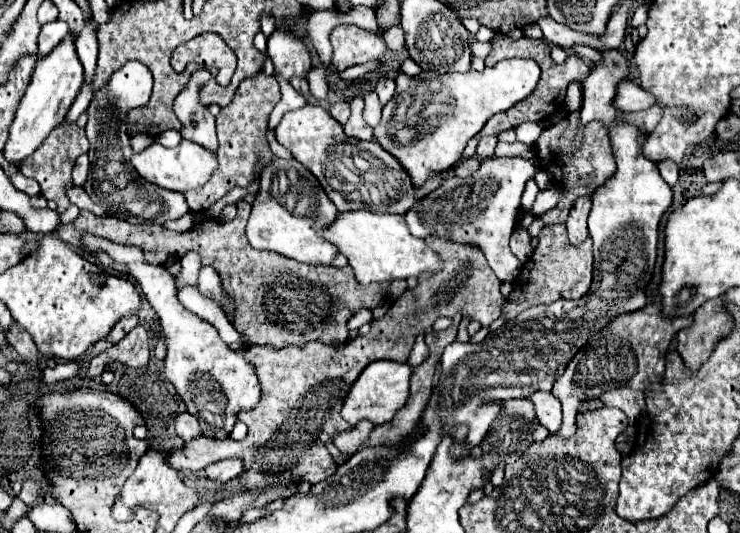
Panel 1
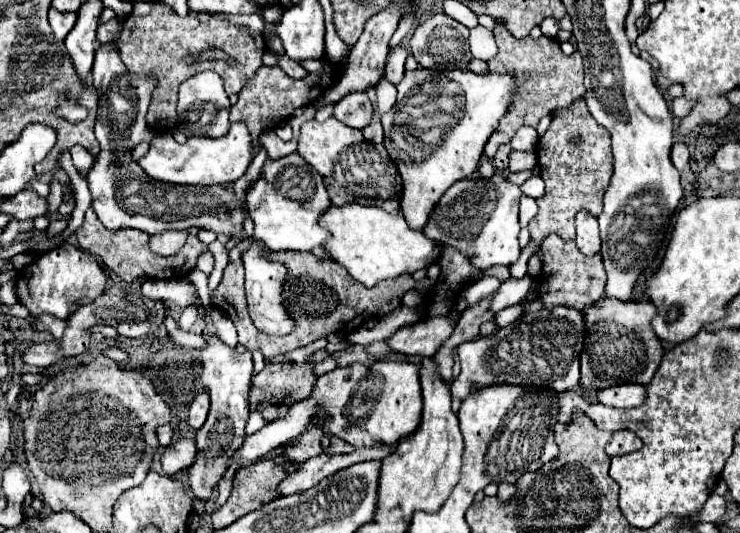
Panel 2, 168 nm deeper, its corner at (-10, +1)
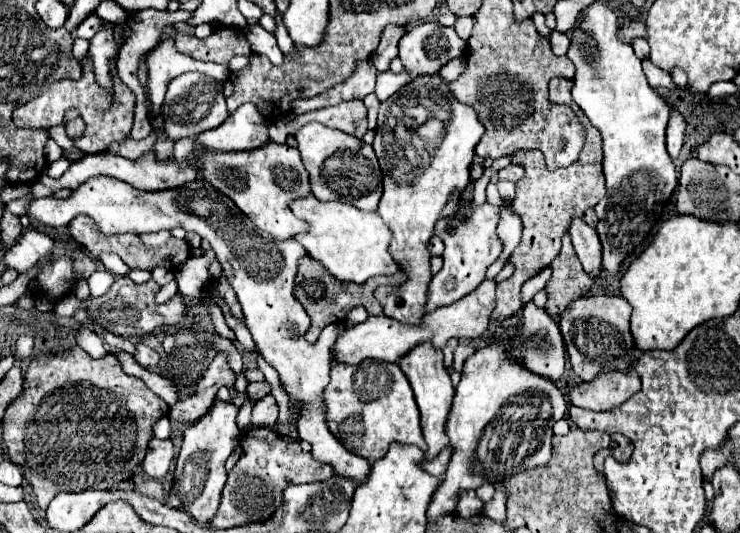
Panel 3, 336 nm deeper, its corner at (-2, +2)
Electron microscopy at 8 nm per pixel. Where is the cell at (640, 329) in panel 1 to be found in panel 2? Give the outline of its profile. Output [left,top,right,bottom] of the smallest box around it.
[581,299,663,389]

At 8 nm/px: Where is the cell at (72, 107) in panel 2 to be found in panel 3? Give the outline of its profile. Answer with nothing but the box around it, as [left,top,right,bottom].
[13,54,135,154]

